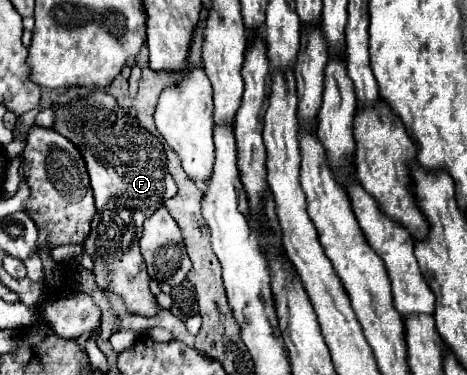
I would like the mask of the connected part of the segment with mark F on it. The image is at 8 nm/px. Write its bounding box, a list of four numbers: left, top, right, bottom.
[52,88,176,316]

